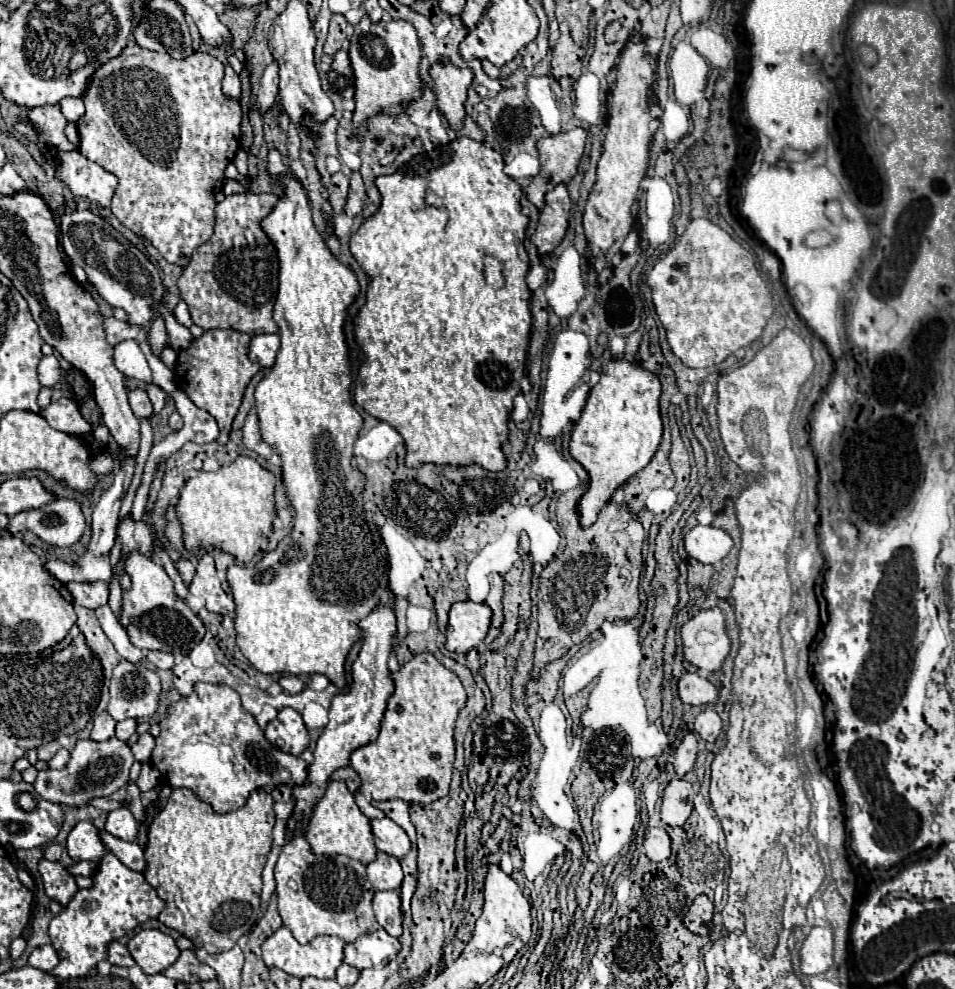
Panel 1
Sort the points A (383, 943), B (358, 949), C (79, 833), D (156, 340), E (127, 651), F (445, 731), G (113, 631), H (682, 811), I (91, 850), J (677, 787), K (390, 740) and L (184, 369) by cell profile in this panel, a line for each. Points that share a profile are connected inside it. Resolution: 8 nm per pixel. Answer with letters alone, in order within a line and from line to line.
A B
C I
D
E G
F K
H J
L

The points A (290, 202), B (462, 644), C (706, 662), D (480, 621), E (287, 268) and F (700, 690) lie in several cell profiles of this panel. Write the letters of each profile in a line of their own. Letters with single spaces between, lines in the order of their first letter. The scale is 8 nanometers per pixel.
A E
B D
C
F

